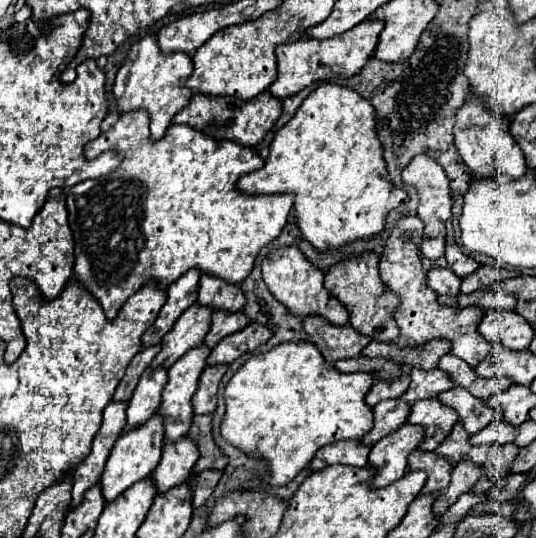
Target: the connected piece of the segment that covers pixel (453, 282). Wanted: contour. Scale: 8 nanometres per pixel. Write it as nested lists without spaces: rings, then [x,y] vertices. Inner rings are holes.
[[[433,269],[427,273],[427,285],[437,293],[437,295],[459,295],[459,285],[461,279],[451,273],[451,269]]]

